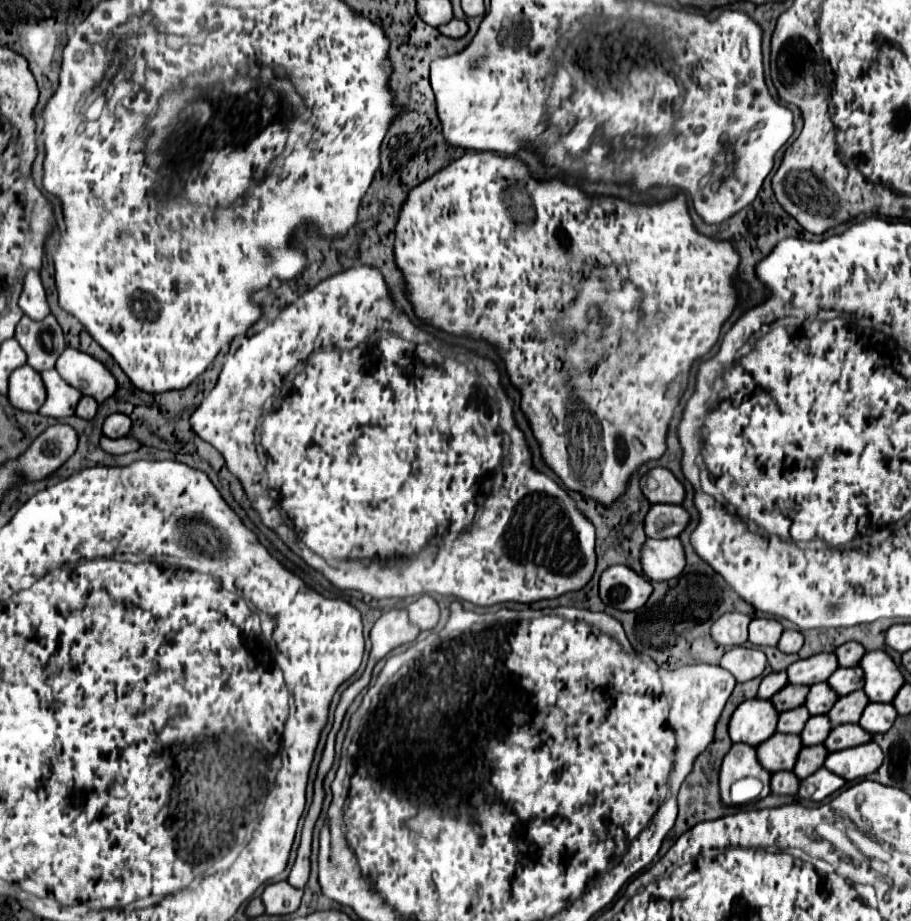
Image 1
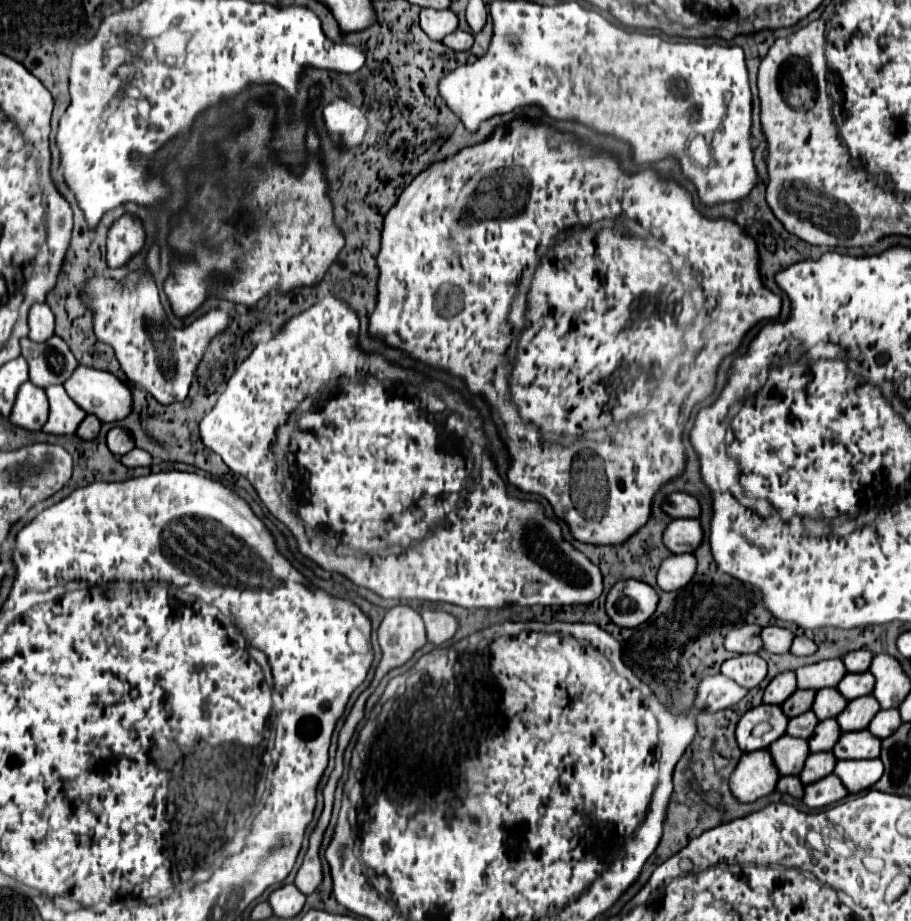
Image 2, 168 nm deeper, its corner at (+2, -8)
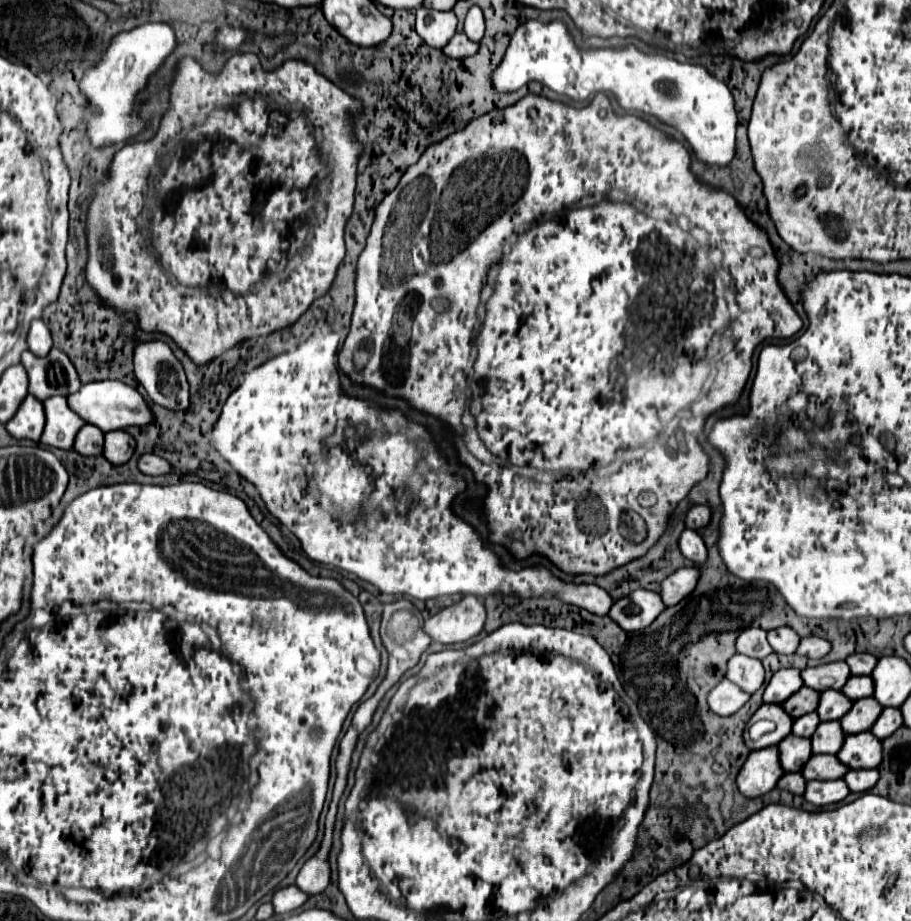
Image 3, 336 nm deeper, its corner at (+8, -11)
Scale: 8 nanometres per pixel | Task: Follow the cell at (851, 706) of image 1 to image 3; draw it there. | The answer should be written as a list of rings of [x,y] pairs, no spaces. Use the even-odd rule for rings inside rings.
[[[865,697],[865,699],[855,701],[853,707],[839,719],[839,723],[847,735],[869,731],[869,727],[877,721],[881,711],[883,707],[873,697]]]

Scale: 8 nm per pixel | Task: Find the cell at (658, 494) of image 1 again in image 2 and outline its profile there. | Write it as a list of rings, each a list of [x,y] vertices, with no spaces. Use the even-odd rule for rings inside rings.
[[[683,492],[671,494],[667,504],[663,506],[663,510],[671,518],[699,518],[699,514],[701,514],[701,506],[699,506],[697,498],[683,494]]]

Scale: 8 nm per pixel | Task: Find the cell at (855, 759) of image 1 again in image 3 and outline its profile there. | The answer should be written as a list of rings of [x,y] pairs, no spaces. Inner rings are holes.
[[[849,769],[843,777],[849,791],[855,791],[855,793],[869,791],[873,787],[873,783],[877,783],[877,779],[879,779],[877,769]]]

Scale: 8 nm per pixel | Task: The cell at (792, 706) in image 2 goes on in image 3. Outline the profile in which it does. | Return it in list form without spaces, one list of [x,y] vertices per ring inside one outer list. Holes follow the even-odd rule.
[[[801,687],[797,693],[793,693],[781,707],[793,717],[801,717],[805,713],[811,713],[817,709],[817,703],[819,703],[819,693],[809,689],[809,687]]]

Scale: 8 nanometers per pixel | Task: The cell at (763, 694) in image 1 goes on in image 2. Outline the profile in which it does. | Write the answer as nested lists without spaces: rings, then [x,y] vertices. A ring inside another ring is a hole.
[[[791,670],[781,672],[769,682],[769,686],[765,690],[765,696],[763,696],[763,702],[767,702],[767,704],[783,704],[783,700],[787,700],[795,690],[797,690],[795,672],[791,672]]]

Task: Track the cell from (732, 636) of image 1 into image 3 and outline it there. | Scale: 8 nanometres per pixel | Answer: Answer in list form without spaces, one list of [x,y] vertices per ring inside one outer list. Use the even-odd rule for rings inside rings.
[[[747,627],[745,631],[741,631],[741,635],[735,641],[735,649],[737,649],[737,653],[743,653],[743,655],[755,657],[755,659],[763,659],[773,651],[767,643],[765,631],[757,629],[757,627]]]

